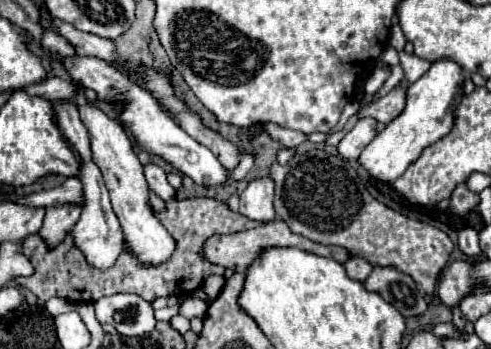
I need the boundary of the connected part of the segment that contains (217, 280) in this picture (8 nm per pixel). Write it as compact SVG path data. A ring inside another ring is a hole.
M213 274L213 276L209 276L209 278L205 280L203 288L205 288L205 292L209 294L209 298L217 298L217 294L219 294L221 288L223 288L223 284L225 284L225 278Z

